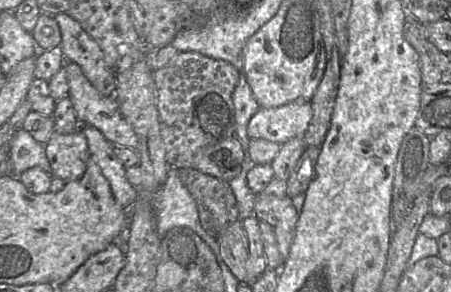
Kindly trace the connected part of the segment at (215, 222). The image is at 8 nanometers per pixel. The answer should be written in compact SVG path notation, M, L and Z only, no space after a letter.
M180 168L177 174L195 199L200 223L209 235L219 238L229 225L241 218L228 182L196 168Z

